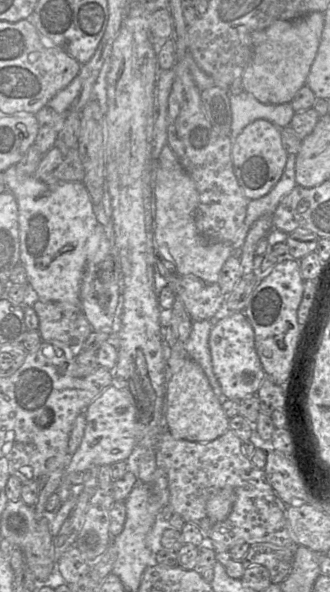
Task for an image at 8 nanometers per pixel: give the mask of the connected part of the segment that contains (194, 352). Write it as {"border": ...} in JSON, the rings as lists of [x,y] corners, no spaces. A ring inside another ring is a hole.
{"border":[[[214,320],[193,321],[188,340],[184,343],[188,358],[196,361],[205,372],[209,383],[221,404],[227,399],[213,371],[209,335]]]}

